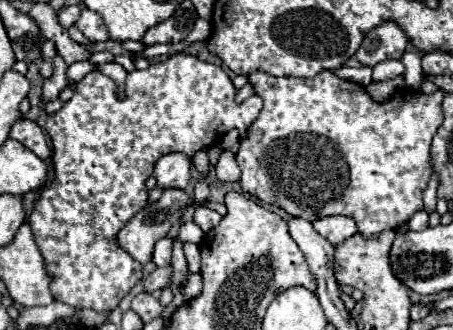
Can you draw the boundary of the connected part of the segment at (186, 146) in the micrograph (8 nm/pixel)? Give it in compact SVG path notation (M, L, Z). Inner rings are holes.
M183 52L151 64L145 70L129 72L123 84L123 98L117 90L117 84L105 74L89 72L73 86L71 100L67 100L63 108L51 114L45 122L45 130L53 142L55 178L49 188L39 194L29 216L29 226L47 262L47 272L53 276L53 298L75 308L113 310L143 278L143 266L115 242L115 234L147 206L149 190L145 180L153 174L153 166L159 156L181 152L187 154L187 158L193 158L199 150L217 144L219 136L225 132L233 128L245 132L263 108L263 100L257 94L237 104L237 88L221 66L203 62L197 56Z

